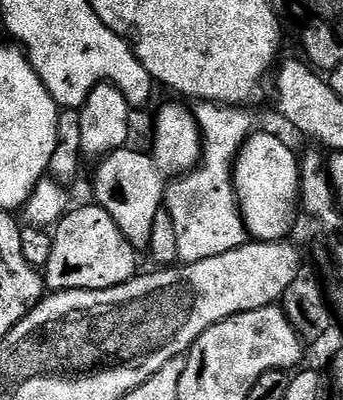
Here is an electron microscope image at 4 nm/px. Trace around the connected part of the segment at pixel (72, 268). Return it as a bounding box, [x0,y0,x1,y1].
[45,205,137,292]

